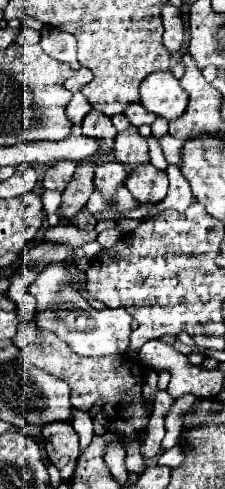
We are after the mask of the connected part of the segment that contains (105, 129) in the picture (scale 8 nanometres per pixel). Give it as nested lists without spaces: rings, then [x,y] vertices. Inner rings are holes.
[[[91,109],[87,113],[87,117],[83,119],[81,133],[85,133],[87,137],[101,137],[105,141],[105,145],[99,151],[99,157],[107,157],[107,153],[113,149],[113,139],[117,135],[117,129],[113,127],[113,123],[111,123],[109,117],[101,117],[101,113],[97,113],[95,109]]]

